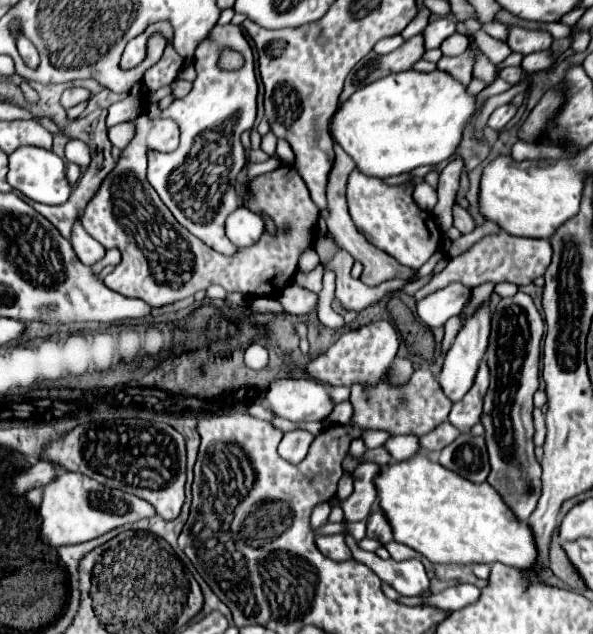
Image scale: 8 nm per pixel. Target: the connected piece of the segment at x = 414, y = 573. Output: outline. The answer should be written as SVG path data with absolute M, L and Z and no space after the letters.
M346 535L345 542L353 552L355 560L367 564L383 582L391 584L403 596L421 596L429 592L429 578L425 574L421 560L407 562L395 562L393 558L381 560L377 554L361 550L353 536Z

